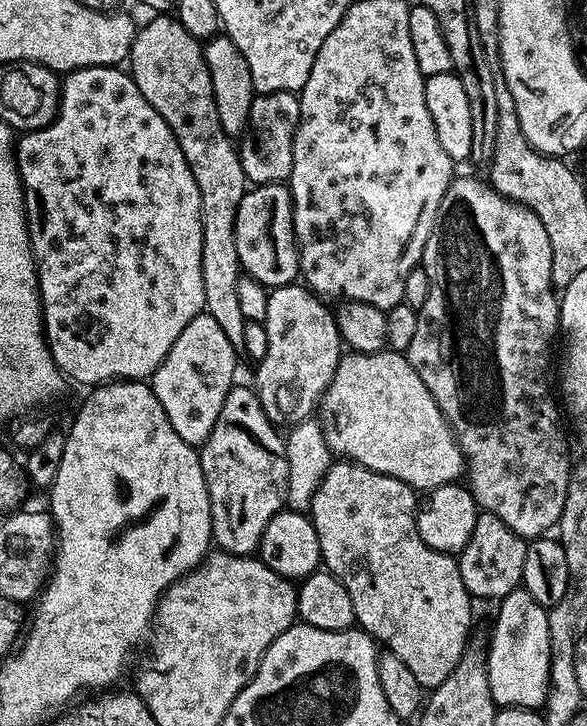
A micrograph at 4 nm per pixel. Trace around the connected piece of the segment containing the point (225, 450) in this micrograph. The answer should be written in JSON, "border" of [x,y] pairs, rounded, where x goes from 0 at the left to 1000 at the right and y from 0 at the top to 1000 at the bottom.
{"border":[[[404,528],[394,533],[378,554],[378,565],[371,570],[371,581],[365,581],[365,592],[358,592],[354,606],[339,618],[341,640],[348,663],[354,671],[354,685],[361,693],[361,715],[370,723],[382,722],[395,745],[385,751],[390,762],[421,766],[438,759],[445,736],[453,719],[479,704],[487,689],[487,665],[491,663],[491,638],[484,629],[480,601],[470,596],[465,574],[450,569],[443,547],[428,533]]]}

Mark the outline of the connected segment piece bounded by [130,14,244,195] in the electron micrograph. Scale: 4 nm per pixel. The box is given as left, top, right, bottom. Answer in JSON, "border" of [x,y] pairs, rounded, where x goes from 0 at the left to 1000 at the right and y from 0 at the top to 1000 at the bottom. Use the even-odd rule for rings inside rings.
{"border":[[[266,19],[261,28],[245,40],[233,43],[225,52],[221,73],[221,103],[225,112],[242,124],[249,140],[276,157],[276,163],[290,174],[317,223],[324,229],[324,240],[330,240],[330,251],[337,251],[337,267],[348,266],[348,248],[361,242],[361,248],[375,248],[375,237],[382,242],[416,242],[412,223],[404,205],[395,205],[397,194],[378,179],[371,168],[371,146],[365,146],[365,124],[358,96],[351,88],[342,56],[330,54],[315,39],[307,34],[305,26],[286,19]]]}

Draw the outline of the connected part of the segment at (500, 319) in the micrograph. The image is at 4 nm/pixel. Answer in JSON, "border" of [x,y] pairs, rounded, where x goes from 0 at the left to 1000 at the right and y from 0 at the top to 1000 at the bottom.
{"border":[[[779,241],[743,291],[736,321],[733,328],[726,328],[719,366],[726,372],[726,383],[733,383],[733,405],[726,405],[726,416],[712,427],[712,455],[705,455],[705,467],[700,468],[692,486],[698,504],[705,504],[712,521],[719,521],[726,537],[736,544],[755,573],[756,583],[768,591],[775,612],[784,618],[794,656],[797,650],[794,671],[811,689],[813,701],[855,713],[855,719],[862,719],[862,725],[876,730],[876,736],[894,741],[925,740],[939,734],[954,720],[971,649],[968,601],[961,596],[963,574],[957,572],[949,547],[945,551],[934,541],[934,500],[940,496],[940,467],[956,456],[954,415],[949,398],[940,390],[937,322],[930,322],[923,300],[917,300],[917,295],[910,295],[910,289],[898,282],[872,275],[867,270],[853,270],[836,252],[825,249],[823,253],[804,242]]]}

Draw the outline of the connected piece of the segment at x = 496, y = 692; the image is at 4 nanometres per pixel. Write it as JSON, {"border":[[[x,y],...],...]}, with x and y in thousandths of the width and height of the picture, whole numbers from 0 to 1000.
{"border":[[[894,813],[871,815],[850,828],[852,846],[831,895],[831,938],[838,966],[852,975],[905,975],[920,978],[934,961],[937,934],[937,873],[934,844]]]}

